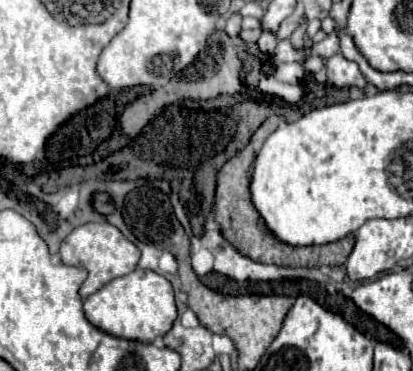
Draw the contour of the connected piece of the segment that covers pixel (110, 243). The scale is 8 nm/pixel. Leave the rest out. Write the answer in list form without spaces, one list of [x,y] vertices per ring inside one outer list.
[[[89,222],[89,224],[83,224],[83,226],[75,228],[61,242],[59,254],[61,254],[63,264],[67,264],[67,266],[85,266],[87,268],[89,276],[79,290],[81,298],[87,298],[89,294],[97,292],[99,288],[103,288],[113,278],[119,278],[119,276],[125,276],[125,274],[133,272],[137,268],[139,258],[141,258],[141,250],[133,242],[129,242],[121,234],[121,230],[117,230],[109,222]]]

